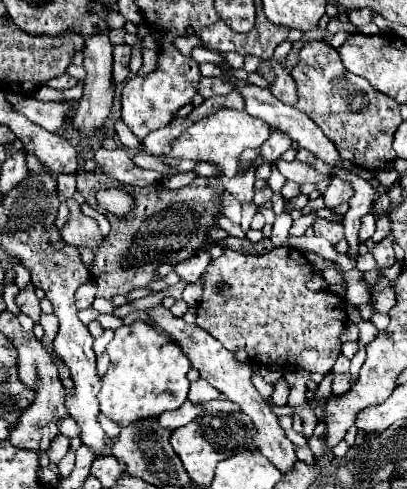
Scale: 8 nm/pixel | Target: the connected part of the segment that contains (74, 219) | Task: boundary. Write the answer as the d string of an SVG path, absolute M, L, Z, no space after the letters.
M68 199L68 207L70 207L70 217L68 217L66 227L60 229L62 239L68 245L88 247L94 251L100 239L104 239L104 235L98 229L98 221L92 217L86 217L74 199Z

